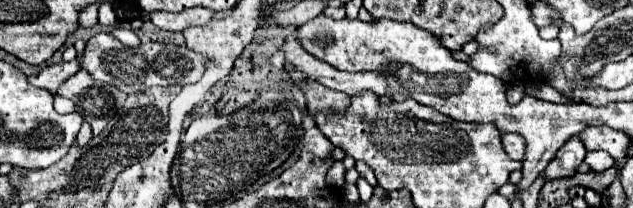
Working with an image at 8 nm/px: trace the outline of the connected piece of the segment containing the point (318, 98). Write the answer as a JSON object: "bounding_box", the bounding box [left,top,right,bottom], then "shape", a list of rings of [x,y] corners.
{"bounding_box":[298,78,348,114],"shape":[[[302,78],[298,82],[298,86],[304,90],[306,100],[308,100],[308,112],[316,114],[316,112],[344,112],[348,108],[348,96],[342,92],[334,92],[310,78]]]}

